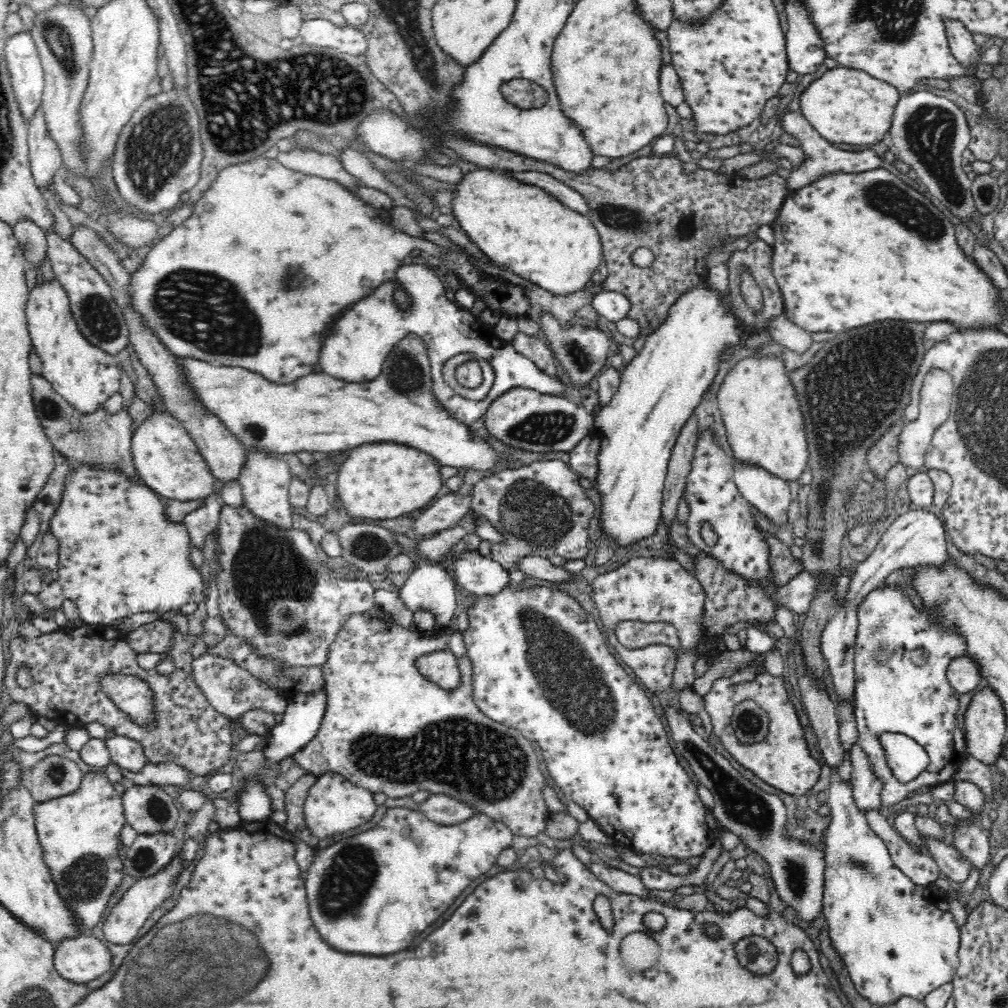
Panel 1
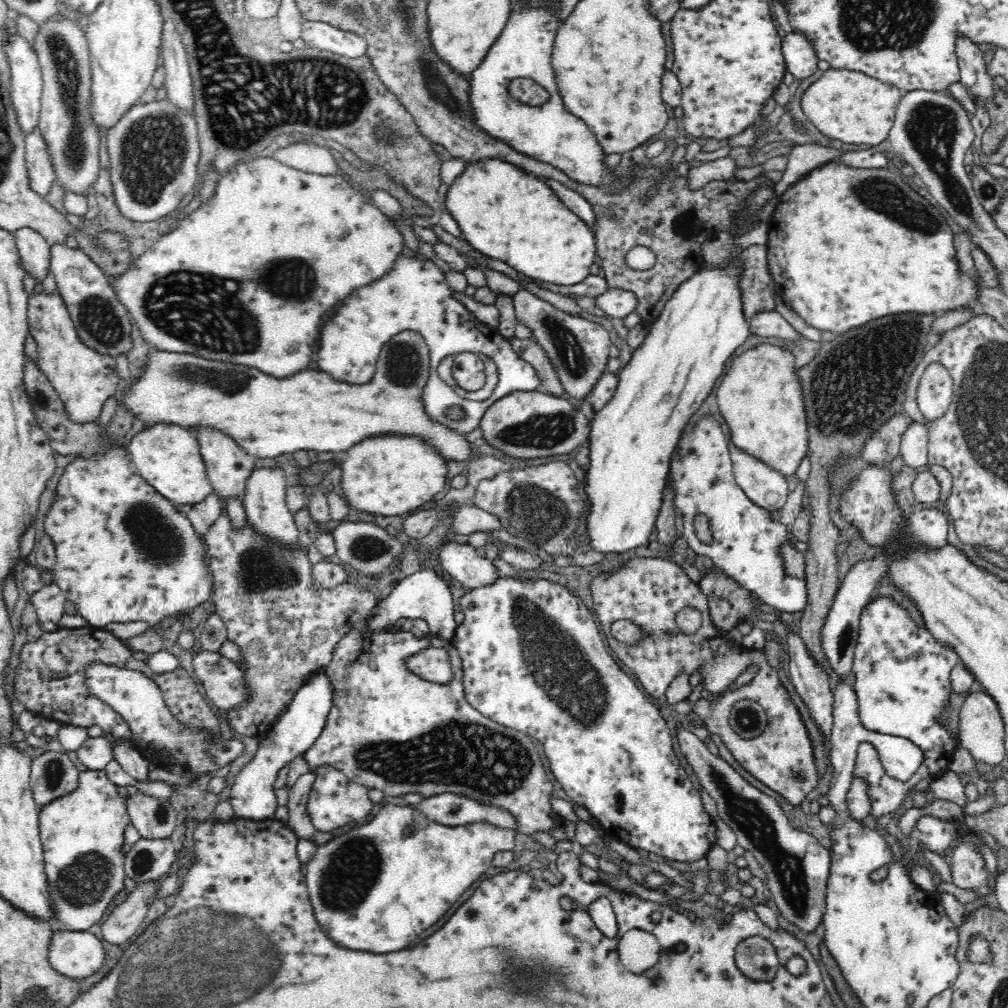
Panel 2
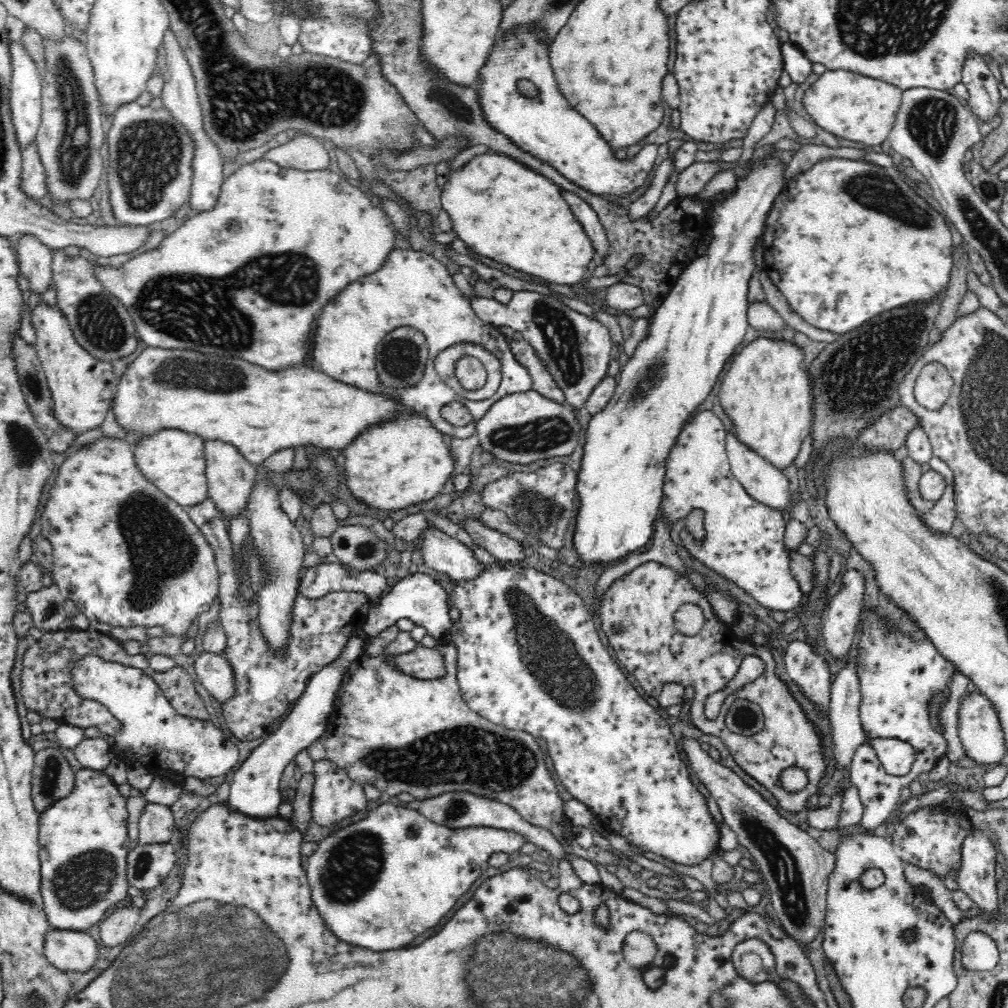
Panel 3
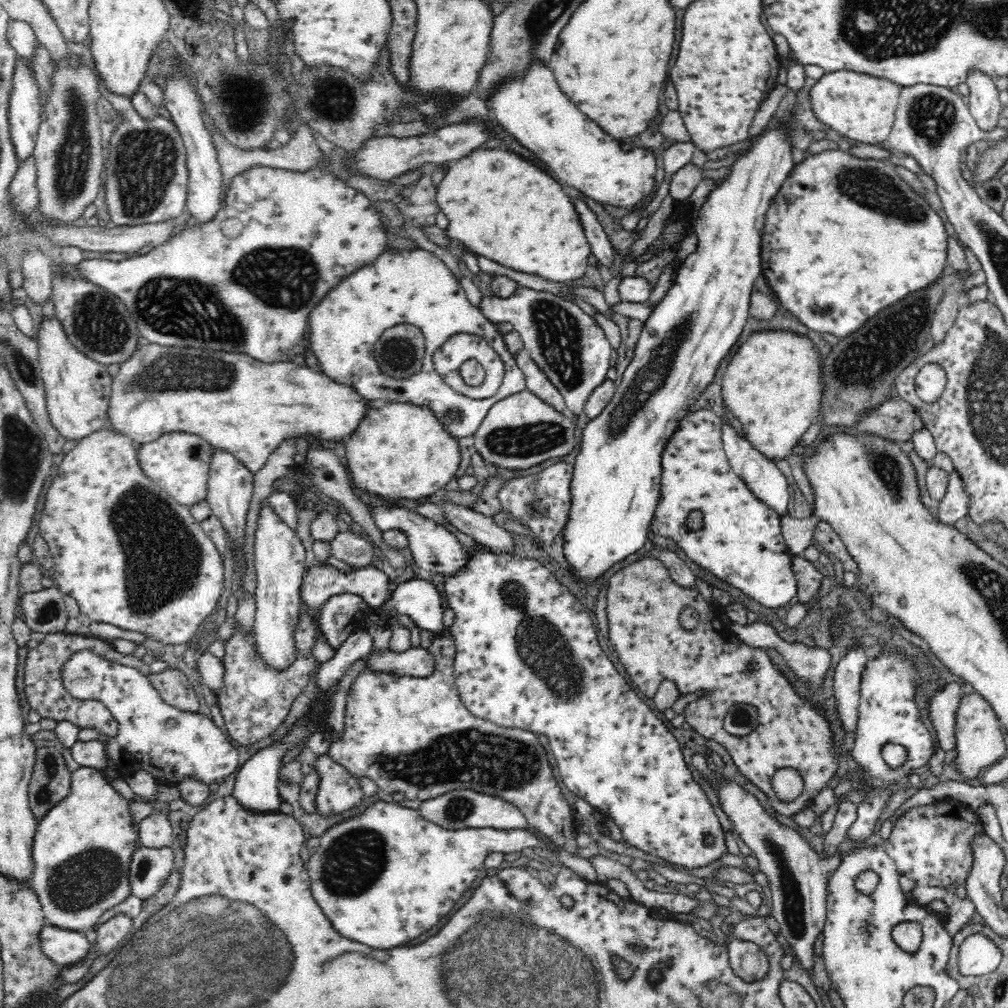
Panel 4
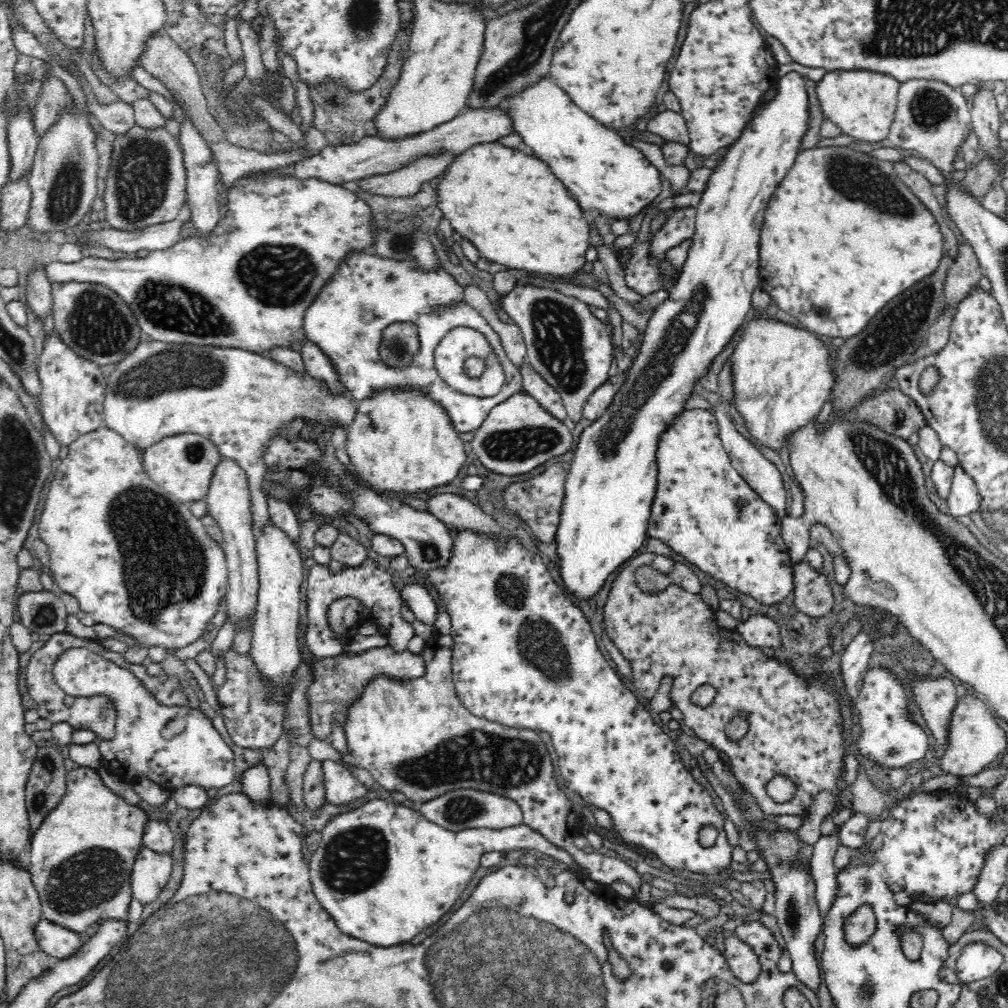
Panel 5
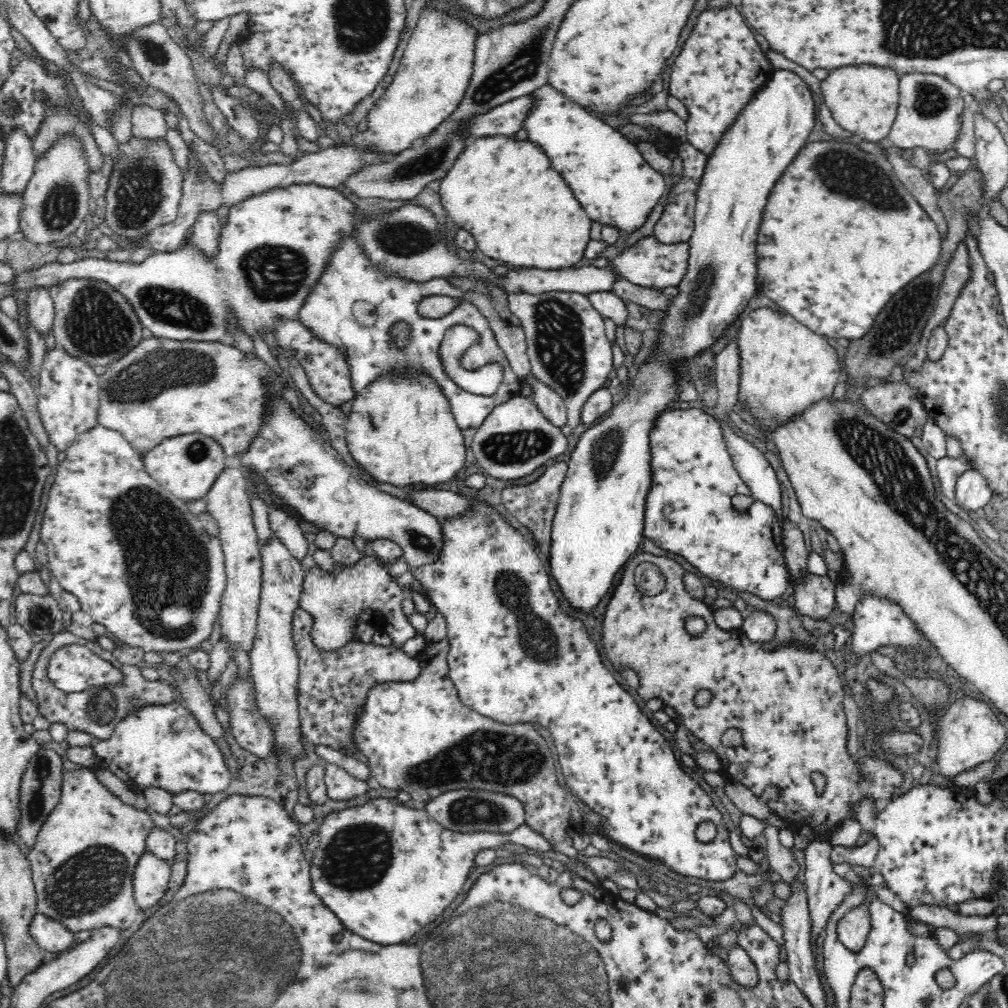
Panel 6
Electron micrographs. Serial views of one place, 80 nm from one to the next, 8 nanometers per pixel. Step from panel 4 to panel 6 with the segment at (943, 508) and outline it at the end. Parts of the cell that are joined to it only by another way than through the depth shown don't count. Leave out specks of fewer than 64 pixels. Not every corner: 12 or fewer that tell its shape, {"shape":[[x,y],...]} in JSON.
{"shape":[[970,469],[958,476],[956,513],[980,510],[992,498],[985,479]]}

